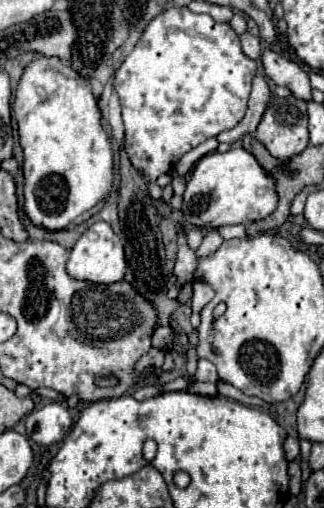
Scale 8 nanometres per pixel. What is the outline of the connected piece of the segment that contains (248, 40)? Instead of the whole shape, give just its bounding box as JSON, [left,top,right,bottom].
[240,33,262,59]

